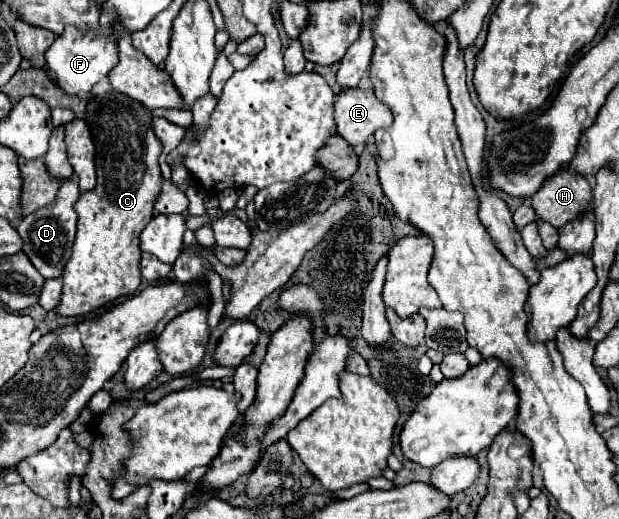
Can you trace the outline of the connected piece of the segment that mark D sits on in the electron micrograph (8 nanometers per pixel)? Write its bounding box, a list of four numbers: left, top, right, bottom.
[16,180,80,278]

